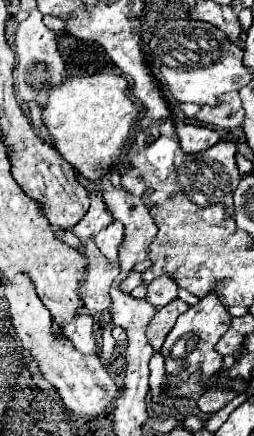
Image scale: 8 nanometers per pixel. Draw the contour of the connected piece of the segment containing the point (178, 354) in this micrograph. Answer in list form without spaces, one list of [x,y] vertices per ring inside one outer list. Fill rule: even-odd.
[[[215,292],[201,298],[197,306],[191,306],[185,314],[181,314],[159,350],[165,358],[165,376],[187,382],[187,378],[195,374],[195,370],[203,370],[203,378],[211,378],[211,374],[217,374],[223,368],[223,356],[217,354],[213,348],[229,328],[229,322],[231,316],[227,314],[227,308],[217,300]]]

